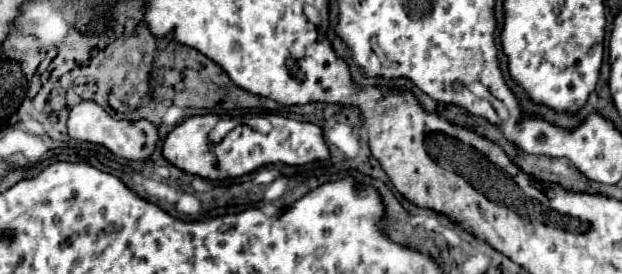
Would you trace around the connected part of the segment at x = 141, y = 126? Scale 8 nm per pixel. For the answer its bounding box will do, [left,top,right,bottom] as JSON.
[67,101,159,161]

